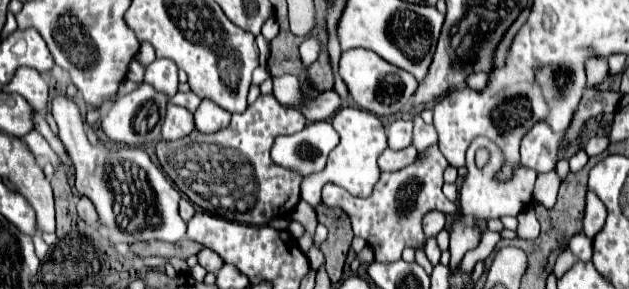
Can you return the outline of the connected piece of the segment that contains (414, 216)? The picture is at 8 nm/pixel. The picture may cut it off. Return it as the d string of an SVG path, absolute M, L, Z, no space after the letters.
M431 146L403 170L391 172L391 176L381 176L375 184L371 196L357 198L347 190L335 184L327 184L323 188L323 204L329 208L341 208L349 220L355 236L361 236L367 246L373 250L375 262L395 262L401 258L403 248L419 248L423 250L425 234L421 228L421 220L431 210L441 210L447 216L455 218L459 214L459 206L449 202L441 192L443 186L443 170L447 168L447 160L443 158L439 146Z

